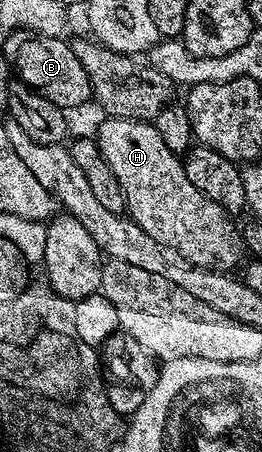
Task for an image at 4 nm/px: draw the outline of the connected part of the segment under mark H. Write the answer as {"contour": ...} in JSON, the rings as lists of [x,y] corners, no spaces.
{"contour":[[[106,116],[98,125],[96,141],[124,192],[125,213],[144,232],[208,270],[230,272],[238,261],[243,261],[240,226],[224,207],[192,184],[183,159],[164,144],[164,136],[149,121]]]}

